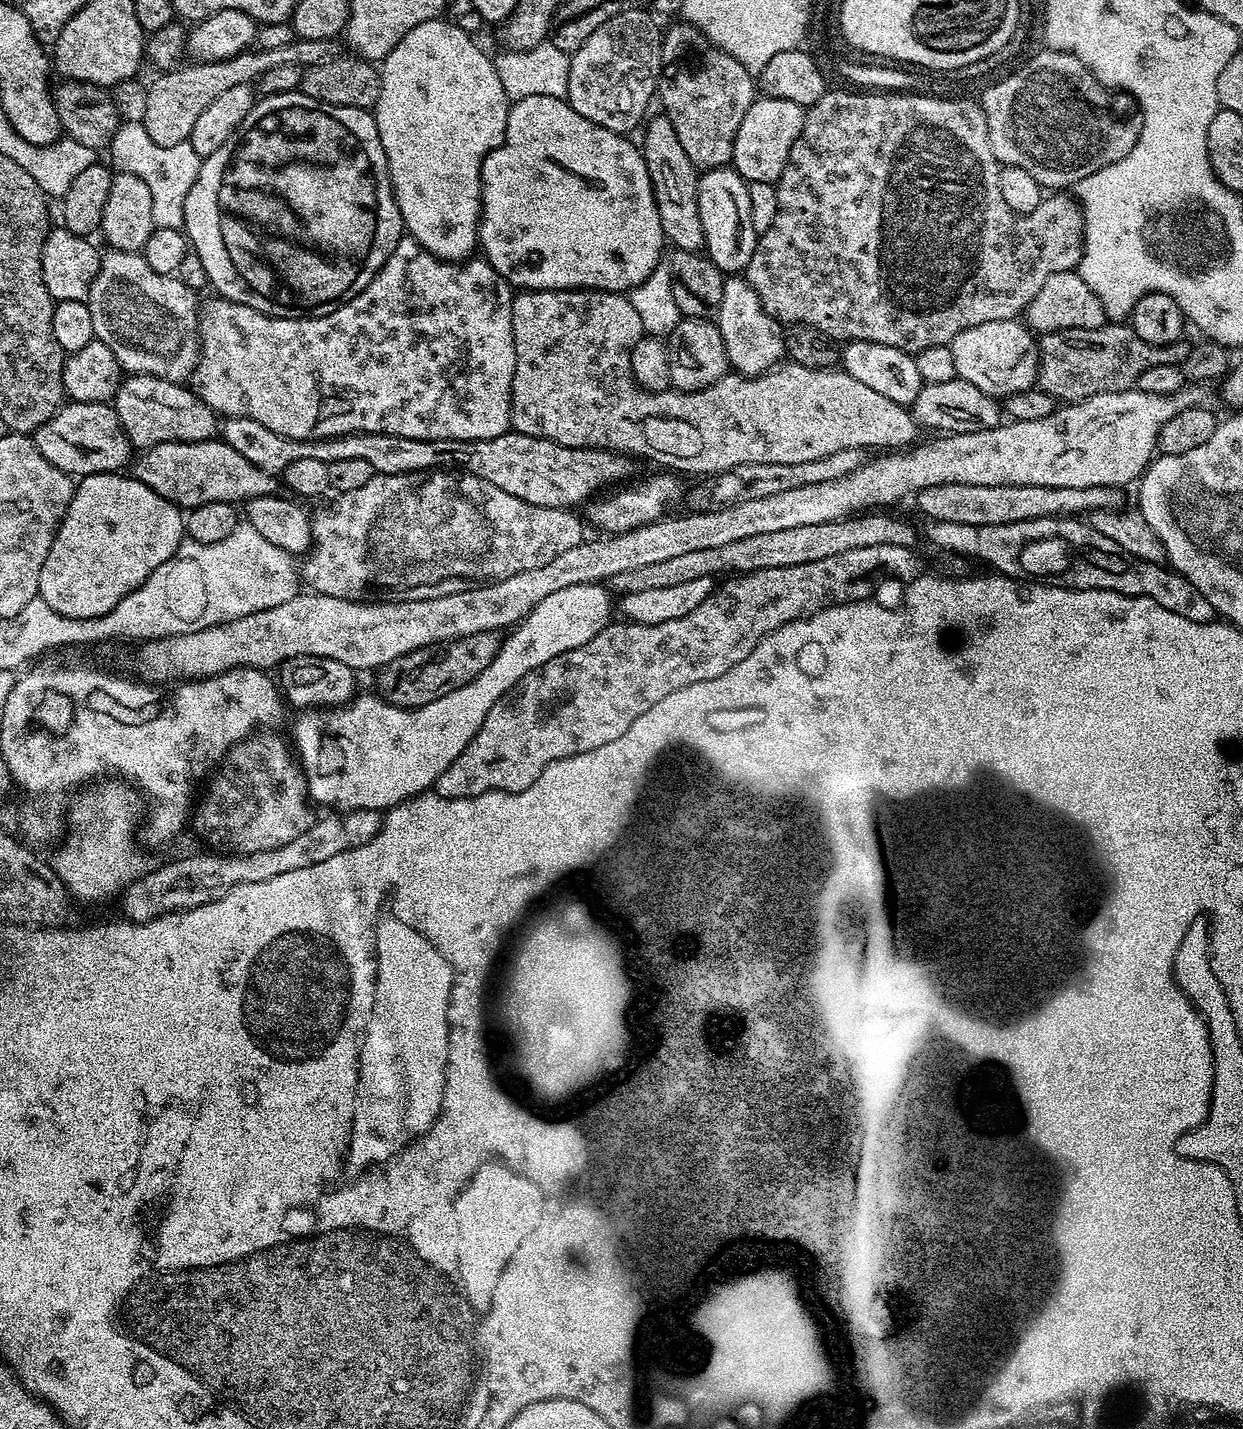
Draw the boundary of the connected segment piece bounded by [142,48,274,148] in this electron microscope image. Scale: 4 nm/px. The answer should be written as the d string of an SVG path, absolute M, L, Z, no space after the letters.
M265 48L249 50L240 52L232 59L217 60L210 64L198 62L157 75L160 77L147 87L146 112L142 121L150 139L164 148L187 142L188 136L193 132L194 123L198 122L198 117L218 95L233 86L253 83L267 70L274 68L274 65L268 64L268 60L264 60L264 56L268 56Z

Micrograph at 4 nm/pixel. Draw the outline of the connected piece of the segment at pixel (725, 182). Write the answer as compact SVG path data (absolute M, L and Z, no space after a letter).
M731 166L707 169L696 185L706 254L725 274L743 273L750 258L754 258L758 233L754 230L754 218L750 214L748 185L749 181L742 179Z

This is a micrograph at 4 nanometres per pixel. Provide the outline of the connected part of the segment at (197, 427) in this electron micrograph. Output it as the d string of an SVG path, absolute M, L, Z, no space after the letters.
M129 375L116 392L114 407L122 430L136 450L152 448L159 443L202 443L213 439L218 432L217 413L206 406L191 387L174 380Z

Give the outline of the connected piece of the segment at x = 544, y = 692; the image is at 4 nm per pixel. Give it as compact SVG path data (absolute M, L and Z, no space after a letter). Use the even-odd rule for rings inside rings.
M880 545L870 546L864 549L850 549L842 554L834 554L830 558L821 558L814 562L802 562L798 566L778 566L770 570L745 572L739 578L725 579L728 581L721 588L719 585L719 587L712 591L706 598L706 602L702 602L702 606L697 606L695 610L690 610L690 614L685 614L685 616L678 618L674 622L658 622L657 624L633 624L631 622L619 622L620 624L616 624L617 622L609 623L607 628L603 628L594 638L590 638L590 642L586 642L574 650L566 650L562 654L550 658L550 662L546 662L541 668L535 668L530 675L523 676L495 705L496 718L494 720L496 722L494 724L487 722L488 726L486 728L480 728L478 734L474 734L474 738L468 743L466 750L462 750L462 754L458 754L458 758L454 758L451 766L436 779L434 790L439 796L445 796L446 798L481 796L487 792L525 792L527 788L534 786L534 782L540 777L541 770L548 764L554 763L555 760L577 756L583 752L594 750L598 746L606 746L610 742L614 742L614 738L626 734L630 730L630 726L634 726L634 722L638 722L638 718L642 718L642 714L646 714L646 710L658 706L658 702L662 702L662 698L670 698L670 694L674 694L674 690L682 690L686 686L694 686L694 682L706 682L710 678L718 678L722 674L729 672L734 666L738 666L738 662L742 662L742 658L750 655L774 630L778 630L795 620L807 620L808 617L813 616L816 612L822 611L823 608L833 608L835 604L853 604L855 600L867 600L873 595L872 591L875 590L876 583L884 575L901 576L901 581L907 582L909 580L917 580L921 574L920 556L912 548ZM502 722L504 722L504 728L508 728L512 724L514 730L508 732L508 734L504 734L506 730L502 730ZM494 726L498 726L498 734L496 736L492 736L492 728Z

